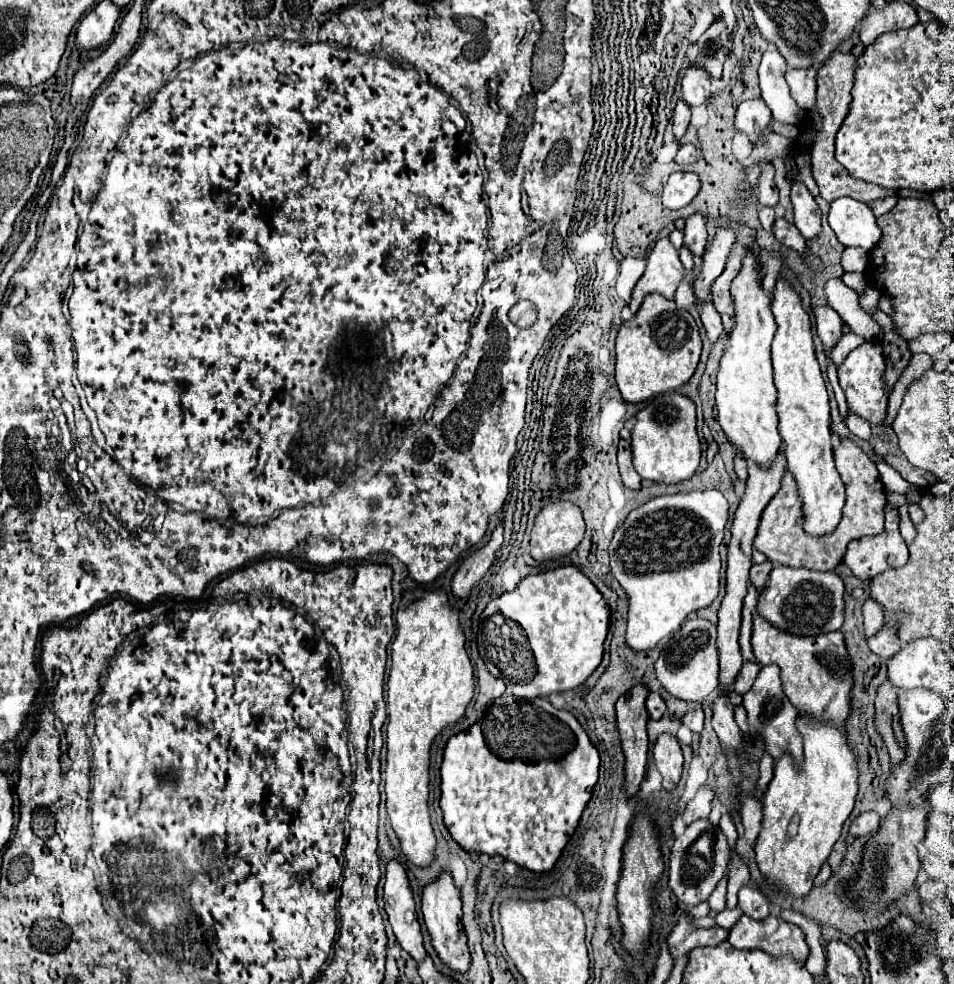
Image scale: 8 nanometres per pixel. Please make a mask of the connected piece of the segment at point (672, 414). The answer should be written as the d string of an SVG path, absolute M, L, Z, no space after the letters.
M666 392L654 396L646 408L636 414L632 428L632 460L644 480L674 484L690 478L700 462L700 438L696 434L696 406L690 398Z

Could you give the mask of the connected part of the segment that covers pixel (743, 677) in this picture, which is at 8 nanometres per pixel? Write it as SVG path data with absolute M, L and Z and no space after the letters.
M744 662L740 674L736 676L736 682L734 682L734 692L738 694L746 694L748 688L754 684L756 676L760 672L760 666L756 662Z

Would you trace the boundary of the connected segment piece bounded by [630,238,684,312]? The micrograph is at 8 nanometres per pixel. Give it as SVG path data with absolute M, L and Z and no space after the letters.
M660 238L654 244L652 252L648 254L646 270L644 270L642 278L634 286L630 310L638 312L644 296L648 296L652 292L658 292L672 300L674 292L682 280L682 274L684 274L684 266L682 266L678 252L672 246L670 238Z

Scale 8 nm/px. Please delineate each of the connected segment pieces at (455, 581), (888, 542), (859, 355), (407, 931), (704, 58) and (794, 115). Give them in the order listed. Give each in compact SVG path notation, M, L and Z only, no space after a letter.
M502 526L494 528L492 538L486 546L482 546L480 550L472 552L470 556L464 558L464 562L460 564L458 572L452 578L452 592L456 598L464 598L468 596L468 592L472 590L474 584L478 584L482 580L482 576L488 572L496 550L502 546Z
M884 506L884 532L868 538L858 538L848 544L844 564L858 580L870 580L876 574L898 568L908 560L908 546L900 536L900 512L894 506Z
M864 342L856 350L852 350L844 362L838 366L838 380L846 394L848 408L862 416L872 426L884 426L888 414L888 390L884 386L884 372L886 372L886 354L880 342Z
M390 860L384 880L384 910L400 946L416 960L426 956L424 936L416 918L416 904L406 870L398 860Z
M716 20L698 40L698 56L694 60L696 66L708 72L710 78L722 78L722 66L726 62L728 48L728 28L724 20Z
M770 48L762 56L760 64L760 90L764 102L772 110L772 118L778 122L800 124L804 118L804 110L798 108L794 98L790 96L790 86L784 78L786 60L776 48Z

